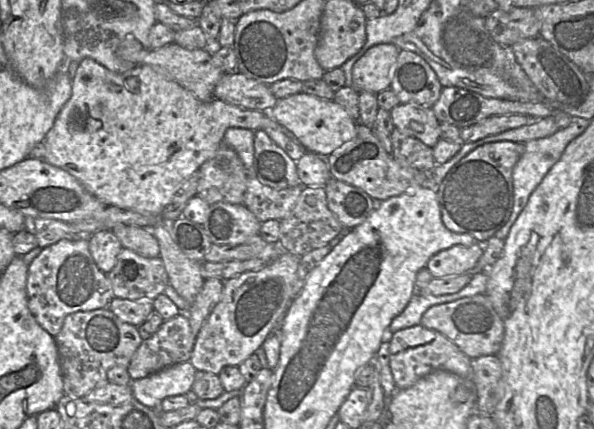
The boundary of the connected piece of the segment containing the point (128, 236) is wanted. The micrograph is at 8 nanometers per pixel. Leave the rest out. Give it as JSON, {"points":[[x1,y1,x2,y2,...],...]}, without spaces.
{"points":[[119,224,112,229,112,233,121,241,123,248,147,258,160,257,159,243,150,229]]}

